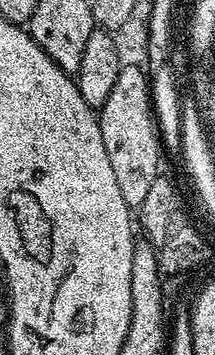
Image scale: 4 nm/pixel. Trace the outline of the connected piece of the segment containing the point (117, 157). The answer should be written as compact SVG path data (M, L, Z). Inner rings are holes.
M123 66L116 77L116 85L112 85L112 93L108 93L108 101L97 112L100 133L104 137L104 150L108 152L108 162L112 164L112 174L116 176L116 186L130 208L137 209L144 205L146 196L156 177L160 173L158 167L162 163L164 148L162 136L158 129L158 117L154 113L154 101L150 93L150 80L147 72L142 67Z

